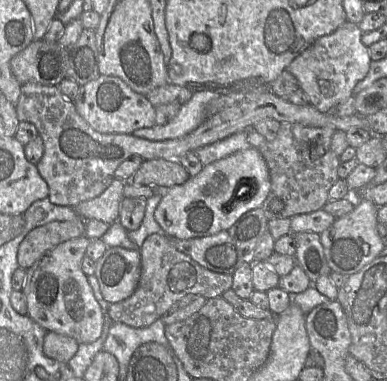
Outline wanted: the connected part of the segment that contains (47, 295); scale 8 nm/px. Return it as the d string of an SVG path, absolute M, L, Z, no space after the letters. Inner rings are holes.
M83 236L56 246L27 269L22 289L27 301L28 316L47 331L72 337L79 344L96 341L104 327L102 309L81 268L90 242L89 238Z

